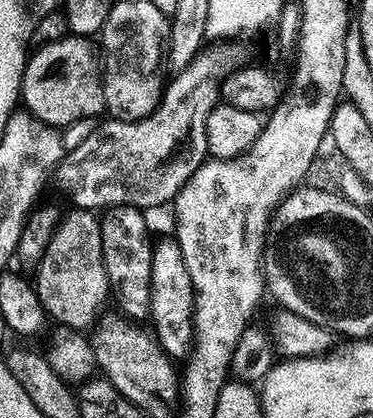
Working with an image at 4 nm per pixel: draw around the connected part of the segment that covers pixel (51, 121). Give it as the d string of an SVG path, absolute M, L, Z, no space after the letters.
M67 36L61 38L60 40L56 40L55 42L44 42L41 43L37 48L27 57L26 67L24 68L24 76L22 77L22 96L20 99L21 105L25 107L25 109L32 115L33 118L38 118L39 121L43 122L48 126L57 126L59 128L65 128L71 126L73 122L79 122L80 120L84 120L85 118L89 118L91 120L97 119L97 114L100 115L106 109L106 101L104 100L104 92L102 91L102 80L100 77L100 62L96 57L96 50L90 47L92 44L90 38L80 38L77 36Z

